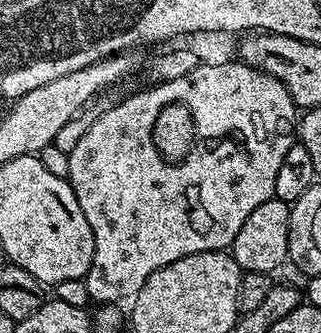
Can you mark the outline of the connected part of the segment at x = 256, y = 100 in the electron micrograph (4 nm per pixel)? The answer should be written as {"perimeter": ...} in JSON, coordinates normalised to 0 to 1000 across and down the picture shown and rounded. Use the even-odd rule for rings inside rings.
{"perimeter":[[[745,183],[732,201],[732,225],[670,225],[670,213],[620,213],[601,207],[607,225],[595,237],[567,237],[498,246],[474,255],[461,273],[433,273],[424,285],[408,285],[399,297],[374,303],[361,321],[336,327],[324,345],[308,345],[283,369],[283,384],[215,441],[215,520],[209,538],[221,553],[227,580],[240,592],[240,616],[252,616],[252,640],[265,640],[265,664],[277,664],[277,688],[290,688],[290,784],[271,811],[271,865],[277,892],[299,913],[380,913],[380,898],[405,901],[464,844],[464,829],[489,820],[514,796],[539,784],[564,784],[564,772],[589,772],[601,760],[639,760],[642,754],[707,754],[720,727],[738,712],[751,676],[763,676],[763,652],[801,628],[826,604],[838,604],[857,583],[863,556],[863,517],[875,511],[875,483],[888,474],[888,459],[925,423],[925,324],[919,294],[888,267],[875,243],[863,243],[847,225],[832,225],[801,201],[779,201]],[[533,297],[570,297],[595,333],[607,333],[607,369],[620,369],[620,441],[607,441],[607,465],[570,489],[570,502],[520,502],[520,489],[495,489],[495,465],[483,465],[483,441],[470,441],[480,366],[489,357],[483,333],[498,336],[511,309],[533,309]]]}

